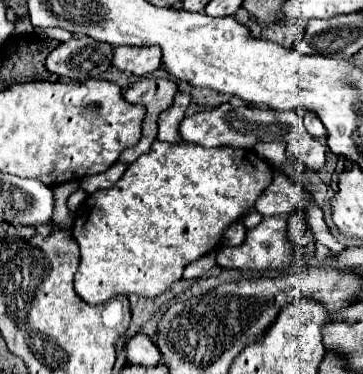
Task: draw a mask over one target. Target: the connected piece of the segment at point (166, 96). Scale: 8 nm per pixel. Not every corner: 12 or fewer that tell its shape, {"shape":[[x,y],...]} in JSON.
{"shape":[[143,77],[125,93],[125,101],[147,107],[143,137],[121,153],[133,163],[151,149],[157,117],[171,107],[177,85],[169,79]]}

